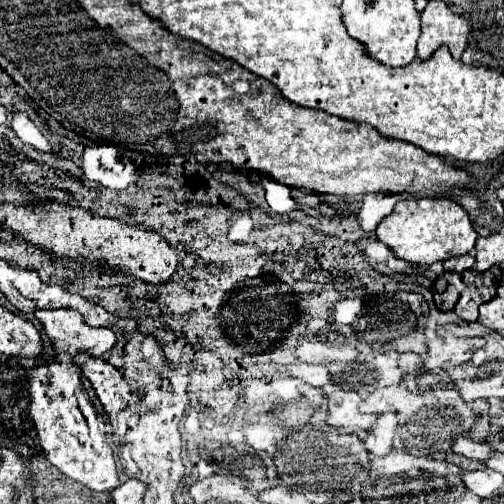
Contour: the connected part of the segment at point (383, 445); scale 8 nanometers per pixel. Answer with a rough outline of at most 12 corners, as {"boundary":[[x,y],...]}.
{"boundary":[[384,414],[368,432],[366,448],[374,456],[394,452],[396,414]]}

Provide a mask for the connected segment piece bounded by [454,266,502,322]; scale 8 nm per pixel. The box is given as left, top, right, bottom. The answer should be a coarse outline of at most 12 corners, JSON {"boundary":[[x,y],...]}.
{"boundary":[[500,266],[462,272],[466,290],[454,312],[478,320],[478,306],[496,296]]}

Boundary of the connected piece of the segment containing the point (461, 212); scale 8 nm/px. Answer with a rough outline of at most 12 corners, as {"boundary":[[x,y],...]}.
{"boundary":[[402,198],[376,228],[406,262],[468,254],[478,232],[452,198]]}

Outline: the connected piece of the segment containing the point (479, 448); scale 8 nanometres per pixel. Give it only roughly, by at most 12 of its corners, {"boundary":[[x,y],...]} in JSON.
{"boundary":[[458,436],[452,444],[456,454],[488,460],[496,454],[488,444]]}

